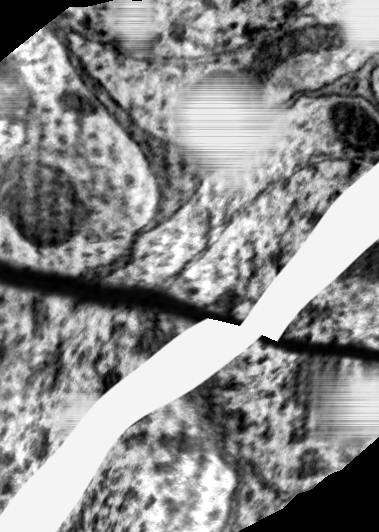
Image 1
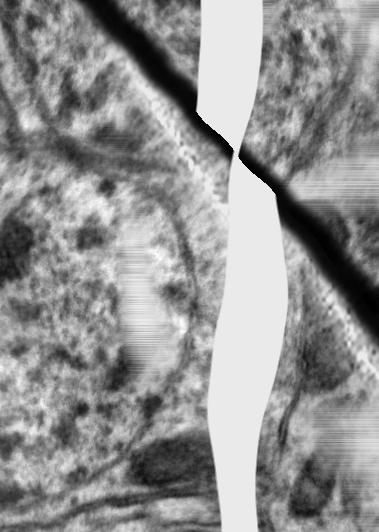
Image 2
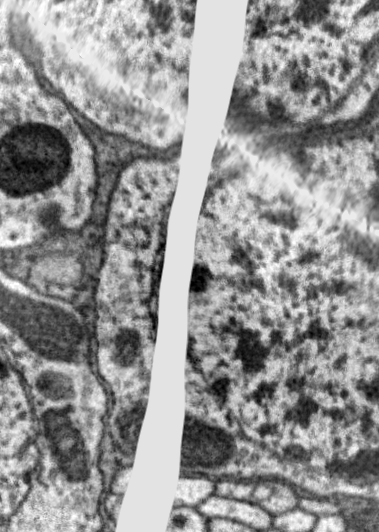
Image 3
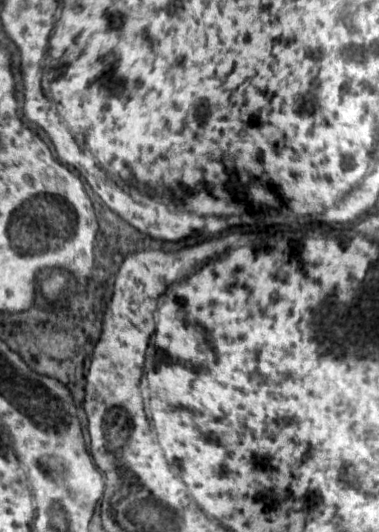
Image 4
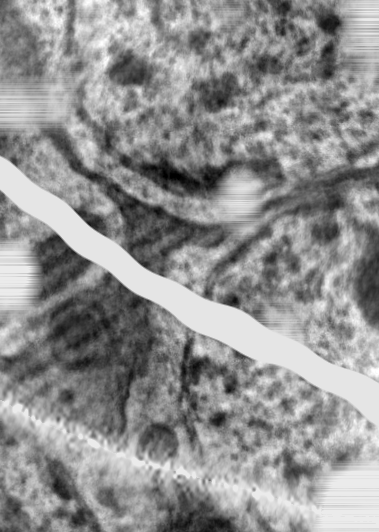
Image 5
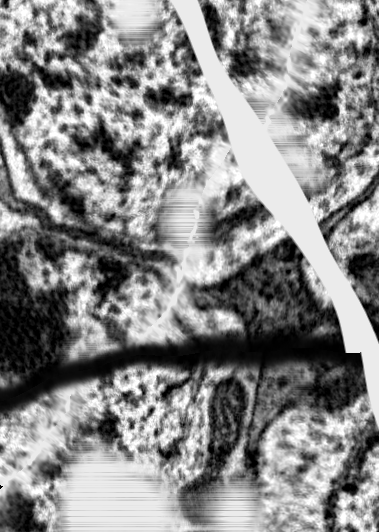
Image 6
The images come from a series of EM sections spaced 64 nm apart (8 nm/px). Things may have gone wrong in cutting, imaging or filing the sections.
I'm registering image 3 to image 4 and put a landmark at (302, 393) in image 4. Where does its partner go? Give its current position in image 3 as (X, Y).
(332, 305)

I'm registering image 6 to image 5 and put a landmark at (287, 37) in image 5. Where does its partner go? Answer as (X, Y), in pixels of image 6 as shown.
(132, 67)

